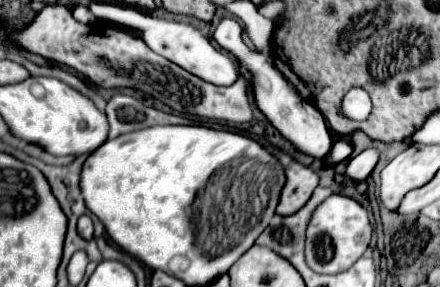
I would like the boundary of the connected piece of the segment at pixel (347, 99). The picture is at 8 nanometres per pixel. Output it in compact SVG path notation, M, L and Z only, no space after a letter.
M351 88L351 92L345 95L340 110L347 118L363 121L363 118L367 118L371 112L369 92L363 88Z

